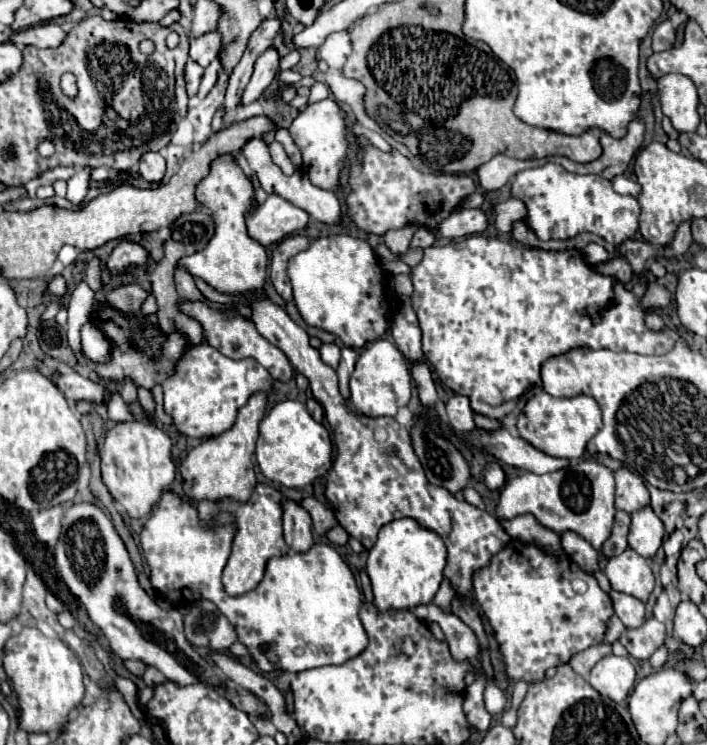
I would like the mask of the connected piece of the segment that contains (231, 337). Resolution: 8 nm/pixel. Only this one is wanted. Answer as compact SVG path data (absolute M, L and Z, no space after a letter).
M177 301L177 307L179 307L181 313L185 313L185 315L189 315L189 317L193 317L195 321L201 323L201 327L203 327L203 331L205 331L205 341L207 341L211 347L215 347L217 351L221 351L223 355L227 355L227 357L231 357L231 359L253 357L253 359L257 359L263 367L269 369L269 373L271 373L273 379L282 382L287 382L291 379L293 367L291 367L289 359L287 359L281 349L277 349L277 347L271 345L263 335L257 333L257 329L255 329L255 325L253 325L251 319L245 319L245 317L241 317L239 313L227 315L227 313L223 313L223 311L213 311L213 309L211 309L207 303L203 303L203 301Z

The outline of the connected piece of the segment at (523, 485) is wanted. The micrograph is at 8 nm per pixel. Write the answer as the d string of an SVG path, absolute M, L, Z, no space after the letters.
M585 457L579 463L571 461L565 469L559 469L555 473L547 475L523 473L511 479L501 491L497 517L513 519L517 515L531 513L547 529L555 533L573 531L583 539L587 539L595 549L601 549L613 527L613 515L615 515L613 495L615 495L613 471L595 461L593 457Z

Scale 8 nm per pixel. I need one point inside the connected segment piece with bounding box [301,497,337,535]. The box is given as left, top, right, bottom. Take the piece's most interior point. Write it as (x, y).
(323, 519)

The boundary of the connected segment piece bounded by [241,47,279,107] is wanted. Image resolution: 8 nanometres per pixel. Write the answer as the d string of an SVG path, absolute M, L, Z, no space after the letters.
M271 47L267 49L257 61L255 61L255 71L251 75L251 81L249 85L245 87L245 93L243 93L243 99L241 99L241 105L249 105L253 101L257 101L263 91L275 81L277 77L277 69L279 69L279 55L277 51Z

